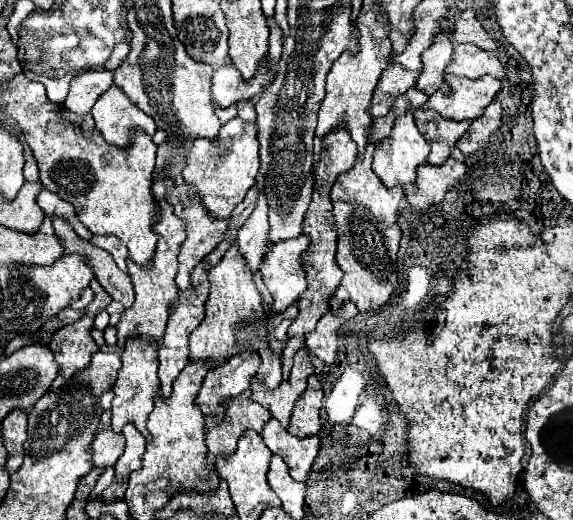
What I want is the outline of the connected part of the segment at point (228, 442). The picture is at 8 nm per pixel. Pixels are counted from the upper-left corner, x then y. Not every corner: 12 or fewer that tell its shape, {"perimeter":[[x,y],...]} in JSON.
{"perimeter":[[250,391],[228,403],[226,419],[206,417],[208,469],[236,451],[244,431],[262,433],[270,411]]}

